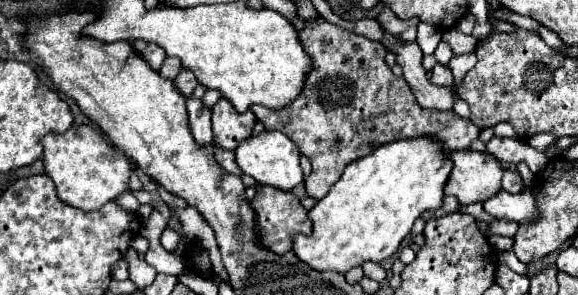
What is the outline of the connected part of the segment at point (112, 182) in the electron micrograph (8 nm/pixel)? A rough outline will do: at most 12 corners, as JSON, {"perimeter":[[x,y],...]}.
{"perimeter":[[90,125],[48,133],[58,197],[100,209],[128,189],[130,163]]}

